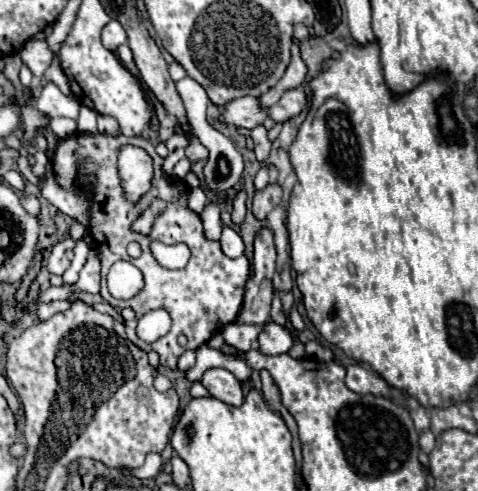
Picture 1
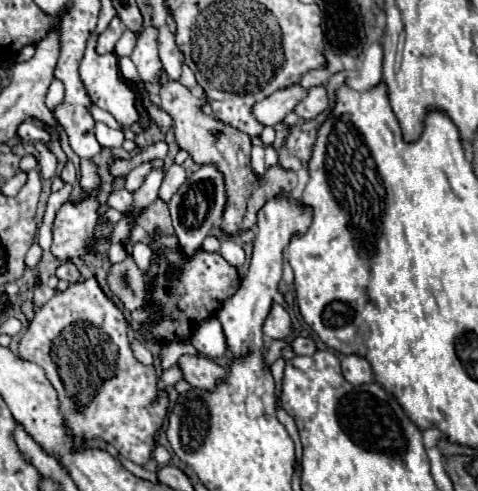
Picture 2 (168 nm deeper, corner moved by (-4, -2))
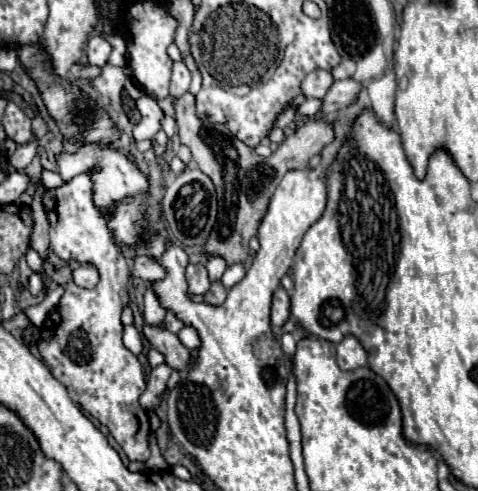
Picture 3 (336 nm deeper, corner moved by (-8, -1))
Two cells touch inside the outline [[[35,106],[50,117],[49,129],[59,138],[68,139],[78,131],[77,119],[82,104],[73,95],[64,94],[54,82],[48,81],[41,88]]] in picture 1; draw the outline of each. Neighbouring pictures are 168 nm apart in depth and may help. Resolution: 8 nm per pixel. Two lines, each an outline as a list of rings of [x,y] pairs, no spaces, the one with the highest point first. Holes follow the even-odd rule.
[[[48,81],[41,88],[35,106],[48,117],[65,117],[77,120],[82,104],[73,95],[64,94],[54,82]]]
[[[50,117],[49,129],[59,138],[68,139],[69,136],[75,135],[78,131],[77,120],[65,117]]]

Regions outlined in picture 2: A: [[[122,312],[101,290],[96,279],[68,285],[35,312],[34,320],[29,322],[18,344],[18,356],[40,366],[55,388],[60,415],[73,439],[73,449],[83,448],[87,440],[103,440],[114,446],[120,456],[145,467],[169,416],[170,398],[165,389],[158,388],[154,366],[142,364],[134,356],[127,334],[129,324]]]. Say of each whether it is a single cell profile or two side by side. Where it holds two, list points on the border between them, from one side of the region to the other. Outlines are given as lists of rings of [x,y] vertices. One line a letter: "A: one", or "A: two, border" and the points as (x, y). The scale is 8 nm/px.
A: one

